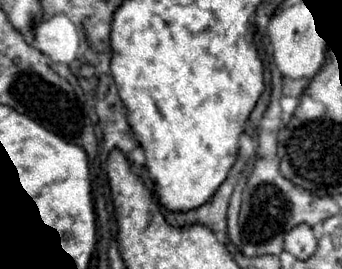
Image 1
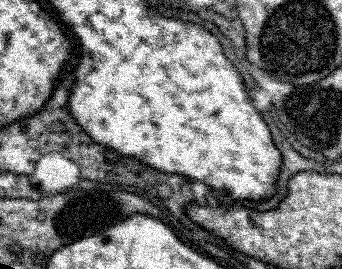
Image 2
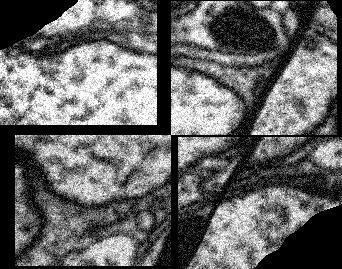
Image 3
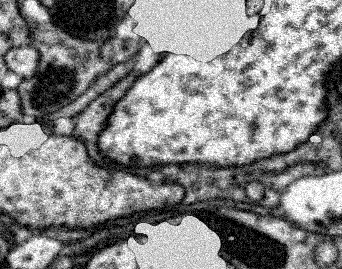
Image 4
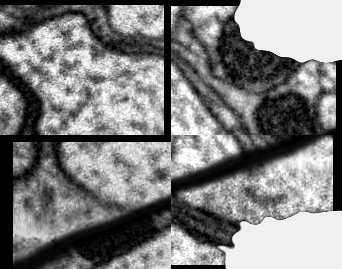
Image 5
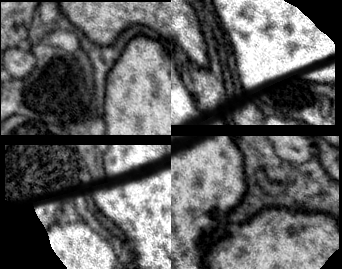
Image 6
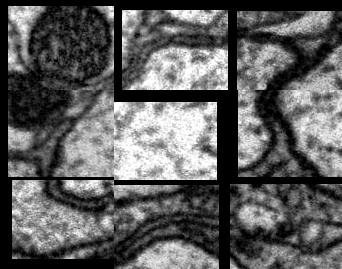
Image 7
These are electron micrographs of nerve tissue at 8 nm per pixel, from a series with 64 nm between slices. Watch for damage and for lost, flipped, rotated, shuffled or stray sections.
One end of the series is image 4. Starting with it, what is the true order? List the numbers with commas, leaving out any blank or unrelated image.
4, 3, 1, 5, 2, 6, 7

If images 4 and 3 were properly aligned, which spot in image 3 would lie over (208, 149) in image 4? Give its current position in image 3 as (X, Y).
(163, 160)

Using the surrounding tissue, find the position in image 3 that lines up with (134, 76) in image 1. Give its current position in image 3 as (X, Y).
(144, 174)

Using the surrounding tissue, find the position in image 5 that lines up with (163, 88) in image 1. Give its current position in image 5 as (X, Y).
(147, 160)

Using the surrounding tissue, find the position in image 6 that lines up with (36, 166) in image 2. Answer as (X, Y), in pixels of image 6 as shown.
(306, 168)

